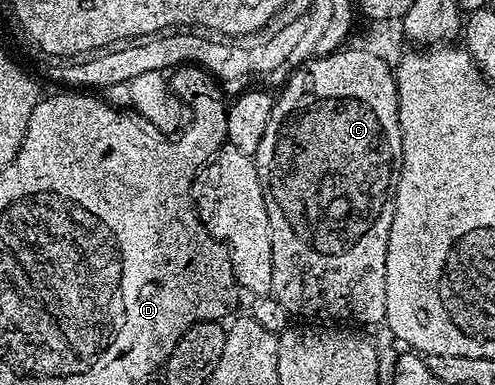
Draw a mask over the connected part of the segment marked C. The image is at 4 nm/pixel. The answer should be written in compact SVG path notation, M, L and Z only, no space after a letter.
M340 48L331 54L324 54L321 57L312 57L309 61L302 63L288 75L287 81L280 87L281 95L276 95L271 112L271 120L267 120L267 132L263 132L263 141L259 144L255 155L257 171L261 187L265 193L265 203L267 204L267 220L271 224L271 260L273 261L273 289L271 291L274 298L287 308L287 312L297 320L328 320L333 324L353 324L358 322L361 326L373 326L384 323L387 312L387 240L391 236L391 220L395 216L395 196L397 195L397 181L401 175L401 165L403 164L403 136L401 135L401 125L399 124L399 104L397 95L397 76L392 65L388 66L383 59L373 50L355 51L350 48Z

